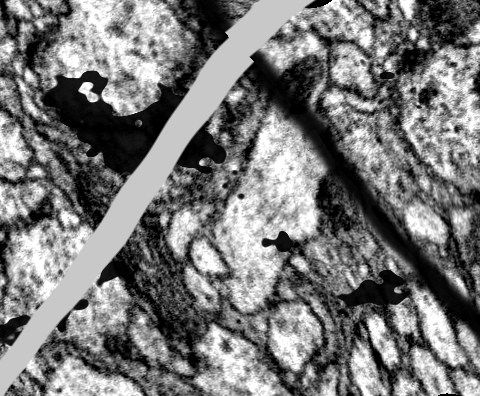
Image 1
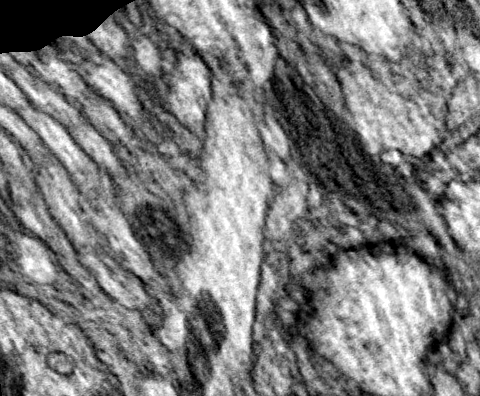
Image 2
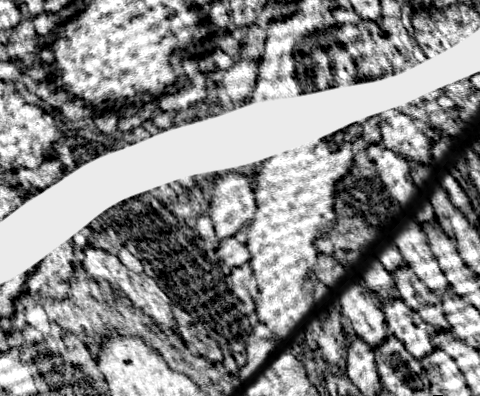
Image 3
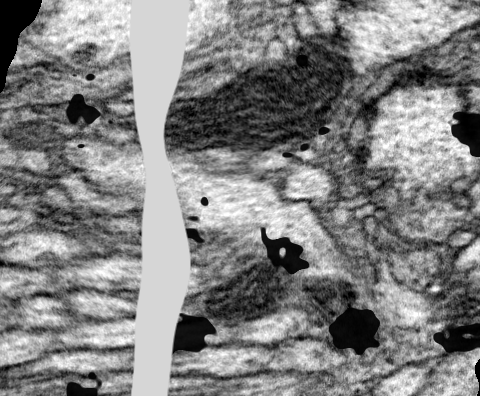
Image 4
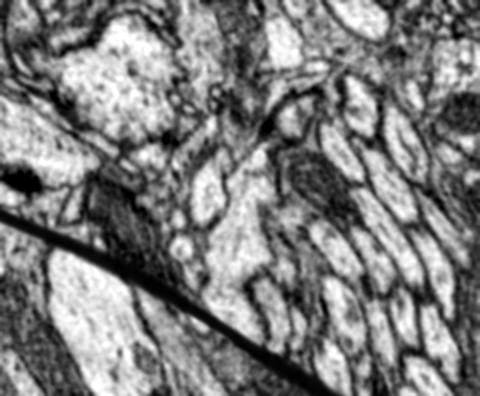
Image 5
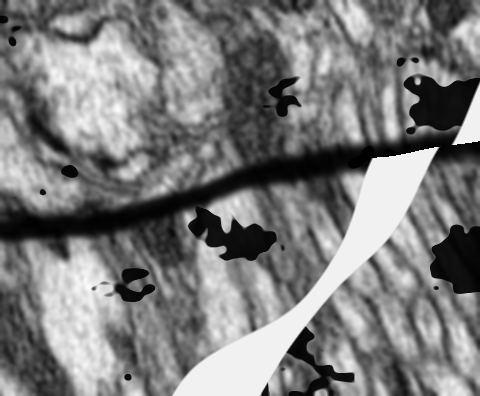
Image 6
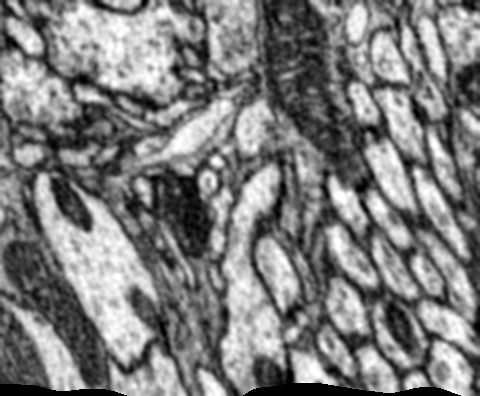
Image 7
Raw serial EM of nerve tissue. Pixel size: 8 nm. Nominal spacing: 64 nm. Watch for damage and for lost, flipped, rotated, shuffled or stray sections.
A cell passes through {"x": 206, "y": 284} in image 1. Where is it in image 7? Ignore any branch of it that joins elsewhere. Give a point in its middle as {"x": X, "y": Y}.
{"x": 222, "y": 201}

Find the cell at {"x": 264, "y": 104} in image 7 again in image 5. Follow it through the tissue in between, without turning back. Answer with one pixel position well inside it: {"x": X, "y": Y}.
{"x": 206, "y": 199}

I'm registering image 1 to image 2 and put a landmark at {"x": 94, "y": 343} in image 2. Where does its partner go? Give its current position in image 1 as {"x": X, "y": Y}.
{"x": 388, "y": 116}

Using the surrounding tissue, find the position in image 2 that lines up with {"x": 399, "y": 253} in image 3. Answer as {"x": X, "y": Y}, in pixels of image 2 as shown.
{"x": 84, "y": 149}

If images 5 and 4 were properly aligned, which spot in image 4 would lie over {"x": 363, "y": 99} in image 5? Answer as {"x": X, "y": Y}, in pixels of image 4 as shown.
{"x": 334, "y": 362}

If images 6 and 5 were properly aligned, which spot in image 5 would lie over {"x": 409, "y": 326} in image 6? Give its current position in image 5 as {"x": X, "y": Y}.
{"x": 384, "y": 306}

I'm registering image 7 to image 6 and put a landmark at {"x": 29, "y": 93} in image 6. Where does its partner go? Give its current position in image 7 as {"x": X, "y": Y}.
{"x": 79, "y": 57}

